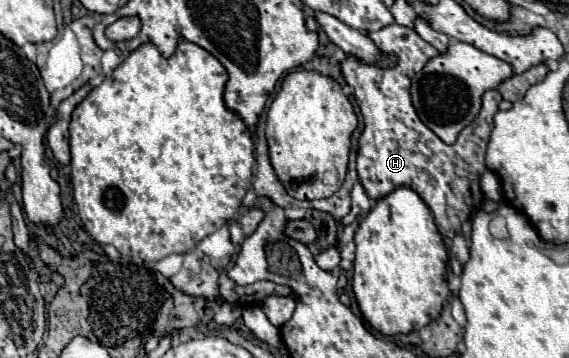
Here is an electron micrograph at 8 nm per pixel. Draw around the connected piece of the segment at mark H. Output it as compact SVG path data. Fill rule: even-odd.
M391 23L375 33L369 33L369 37L375 41L375 45L381 51L395 53L399 57L399 61L397 61L397 67L393 67L393 69L365 65L355 57L347 57L341 61L341 71L347 79L347 83L351 87L355 87L353 95L359 101L359 109L361 109L363 123L365 123L365 129L359 137L359 155L357 155L357 173L359 173L361 185L365 187L367 195L373 201L379 197L385 197L387 193L391 193L395 187L401 187L401 185L415 189L421 195L421 199L429 205L439 231L443 235L453 233L453 225L461 225L463 221L467 221L473 215L475 209L479 209L481 195L483 195L479 189L479 175L487 169L485 167L485 149L487 149L491 129L493 129L493 117L499 111L501 97L497 91L489 91L483 97L483 107L481 107L481 113L477 115L477 119L459 133L455 145L445 145L429 127L425 127L421 123L421 119L417 117L417 113L411 105L411 95L409 95L409 85L411 85L413 73L419 71L431 57L439 55L439 51L435 47L431 47L429 43L425 43L413 29L401 27L397 23Z

